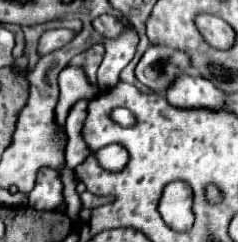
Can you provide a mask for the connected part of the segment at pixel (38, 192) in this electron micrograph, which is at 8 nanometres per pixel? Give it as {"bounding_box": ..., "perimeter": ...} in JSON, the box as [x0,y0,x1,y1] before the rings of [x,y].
{"bounding_box":[29,169,65,211],"perimeter":[[[41,169],[37,175],[35,189],[29,193],[29,205],[39,211],[57,209],[65,203],[63,197],[63,183],[59,179],[59,173],[55,169]]]}

